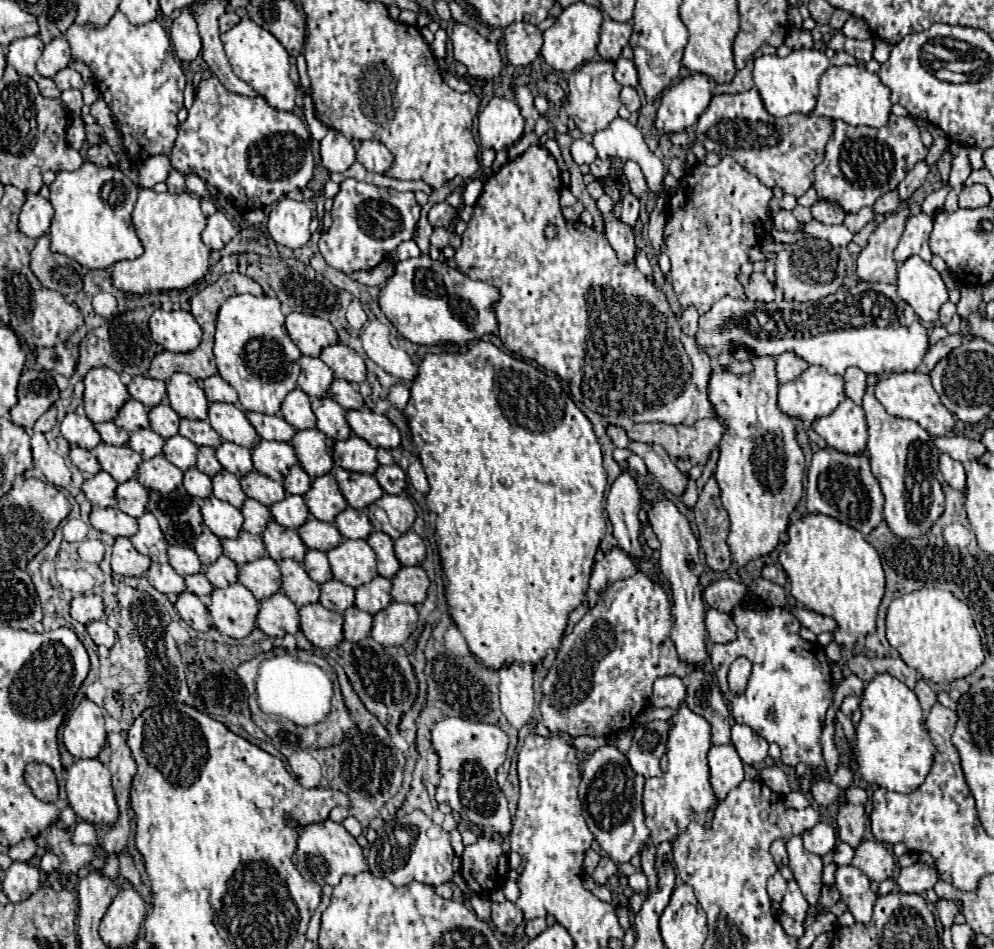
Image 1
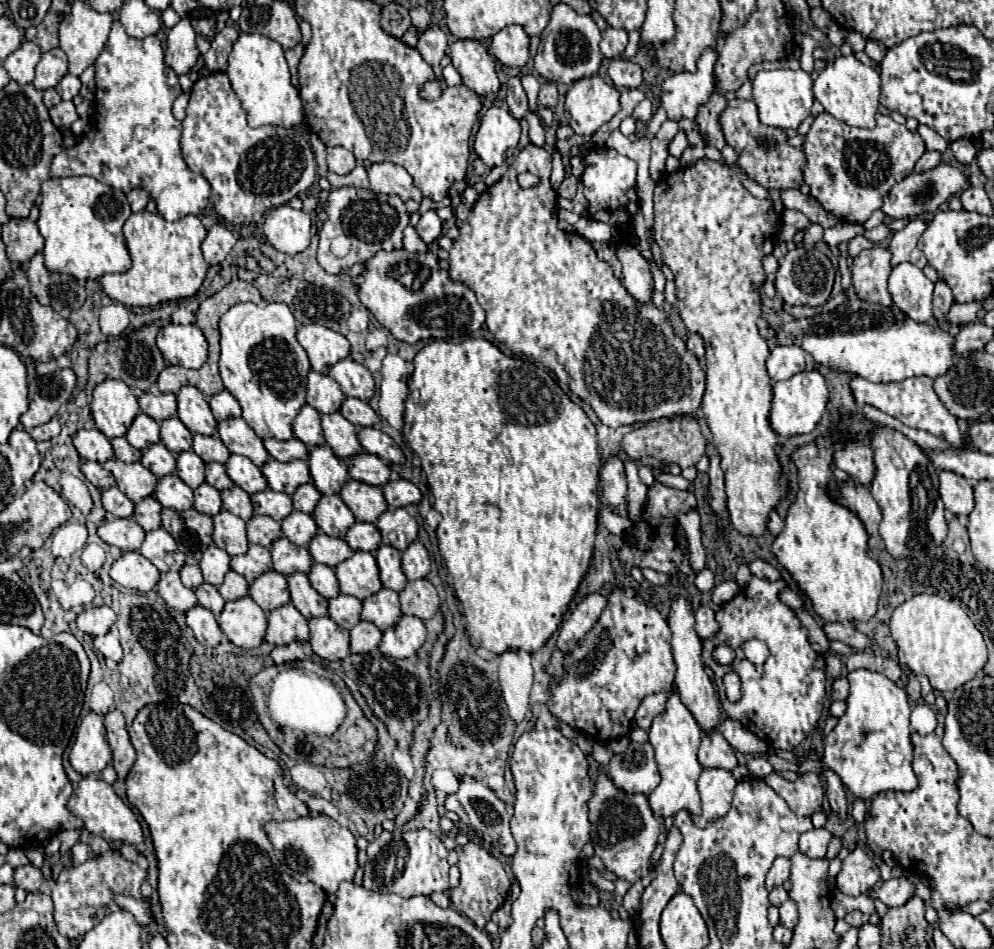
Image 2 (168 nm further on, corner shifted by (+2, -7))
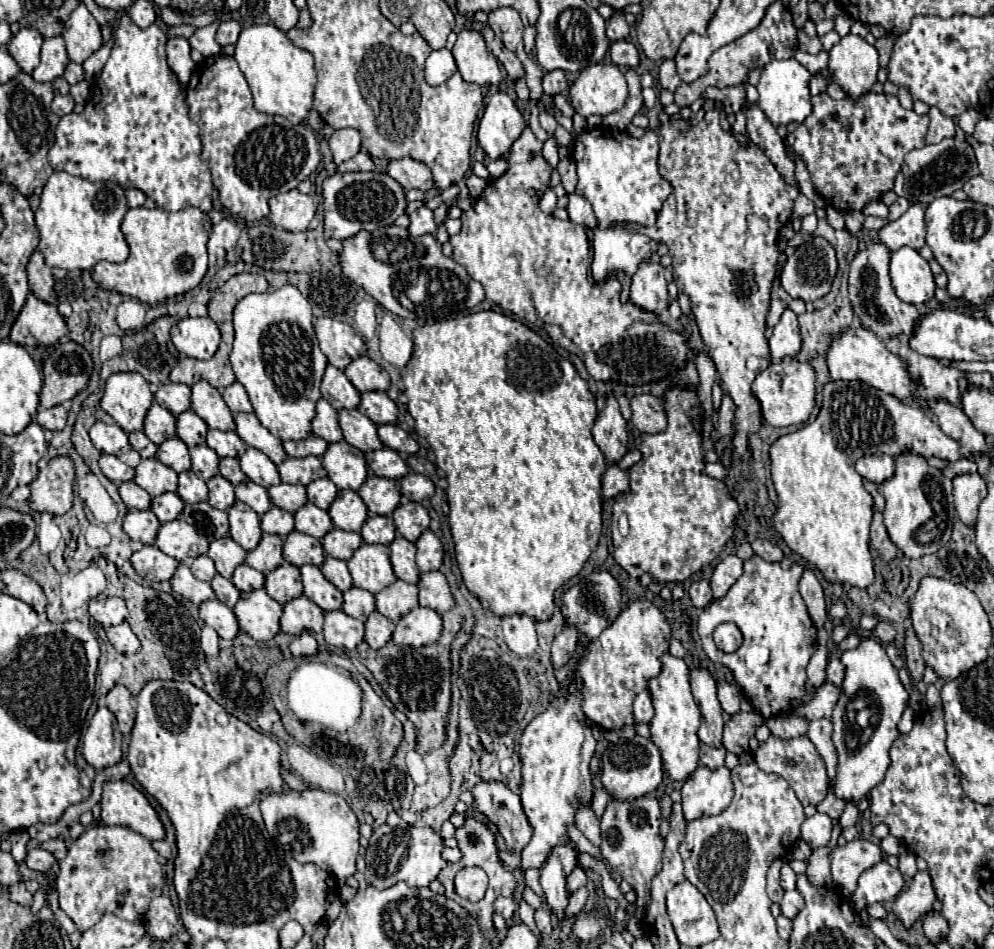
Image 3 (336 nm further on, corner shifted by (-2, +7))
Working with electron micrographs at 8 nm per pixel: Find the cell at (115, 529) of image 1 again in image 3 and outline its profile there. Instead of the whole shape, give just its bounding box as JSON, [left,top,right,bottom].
[123,509,159,545]

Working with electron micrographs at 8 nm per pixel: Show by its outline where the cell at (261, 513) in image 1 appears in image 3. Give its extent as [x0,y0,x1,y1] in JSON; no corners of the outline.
[261,505,295,537]

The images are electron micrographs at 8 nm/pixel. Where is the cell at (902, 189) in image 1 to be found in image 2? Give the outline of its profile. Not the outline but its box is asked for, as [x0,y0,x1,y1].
[915,151,941,171]

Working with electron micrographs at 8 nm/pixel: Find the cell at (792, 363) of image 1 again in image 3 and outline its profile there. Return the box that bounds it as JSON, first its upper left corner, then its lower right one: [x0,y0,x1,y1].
[769,309,803,359]

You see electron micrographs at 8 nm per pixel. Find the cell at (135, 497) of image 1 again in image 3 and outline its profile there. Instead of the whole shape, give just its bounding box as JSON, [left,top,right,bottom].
[151,493,185,523]

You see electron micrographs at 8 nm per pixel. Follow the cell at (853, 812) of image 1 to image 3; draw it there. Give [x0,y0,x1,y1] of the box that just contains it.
[807,719,837,781]

